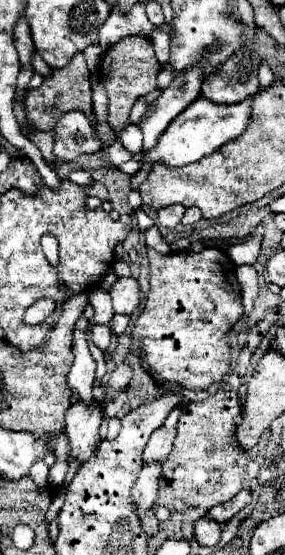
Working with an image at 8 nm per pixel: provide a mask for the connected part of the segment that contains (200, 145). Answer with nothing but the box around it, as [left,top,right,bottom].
[141,97,251,169]

